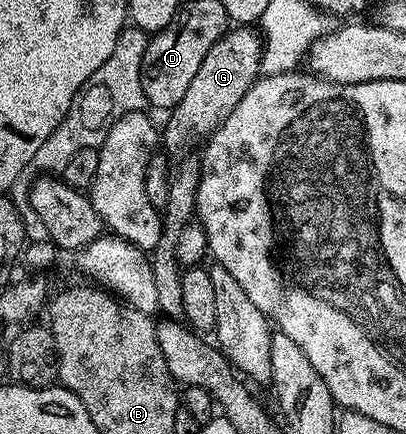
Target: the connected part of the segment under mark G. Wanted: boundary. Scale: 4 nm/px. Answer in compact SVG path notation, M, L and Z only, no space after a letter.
M235 26L223 33L209 54L205 54L205 62L201 62L193 82L189 82L185 98L168 115L170 118L161 132L166 153L177 154L193 145L199 136L210 137L221 122L233 114L233 106L237 106L237 102L241 102L241 98L245 98L256 80L260 79L263 43L260 33L251 26Z

